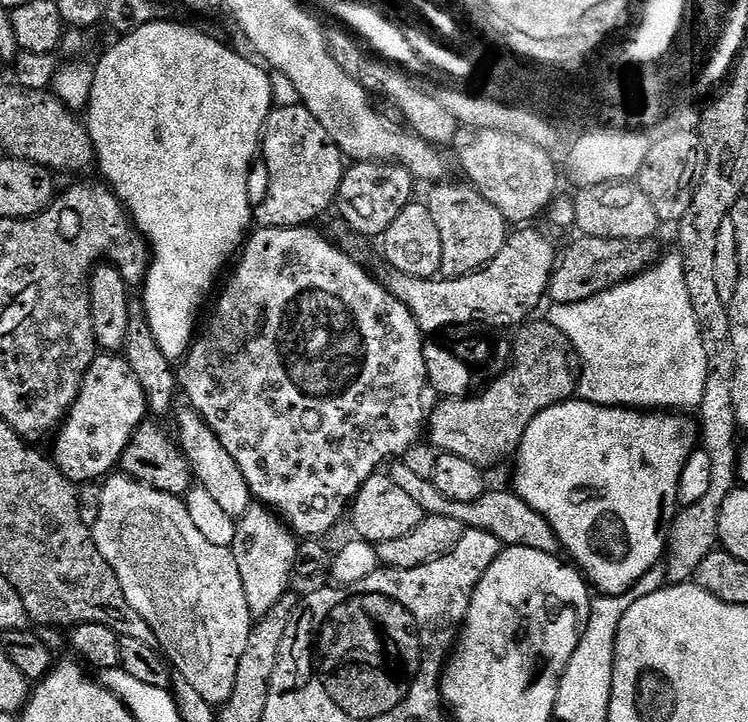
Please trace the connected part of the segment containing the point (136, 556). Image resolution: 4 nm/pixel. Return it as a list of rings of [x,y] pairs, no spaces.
[[[112,474],[103,481],[101,490],[101,510],[99,511],[98,522],[91,527],[92,537],[98,546],[98,554],[110,562],[110,570],[118,578],[118,586],[122,586],[122,594],[126,594],[126,602],[146,618],[146,626],[156,636],[156,644],[159,651],[163,653],[169,665],[174,669],[175,675],[181,680],[190,682],[206,702],[213,706],[222,706],[230,698],[234,690],[234,678],[238,674],[238,662],[242,654],[246,651],[246,641],[252,633],[254,617],[250,614],[250,606],[246,606],[246,590],[242,590],[242,574],[238,574],[238,562],[234,562],[234,554],[231,548],[213,546],[211,542],[206,542],[202,534],[194,526],[194,521],[190,518],[190,510],[187,503],[179,496],[171,496],[162,490],[154,490],[150,486],[140,484],[137,480],[132,480],[123,474]]]

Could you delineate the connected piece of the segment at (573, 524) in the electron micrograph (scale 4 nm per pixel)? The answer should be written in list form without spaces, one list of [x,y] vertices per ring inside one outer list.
[[[573,398],[550,406],[550,410],[542,410],[542,414],[538,414],[538,418],[534,418],[530,422],[530,426],[522,438],[520,451],[514,457],[514,463],[516,463],[514,491],[524,499],[526,506],[534,506],[534,510],[538,510],[538,514],[542,514],[542,518],[546,518],[546,522],[550,522],[554,534],[560,540],[561,549],[565,553],[568,551],[569,557],[567,556],[567,559],[583,573],[589,585],[597,593],[606,596],[622,594],[626,590],[630,590],[630,586],[634,586],[634,582],[638,582],[638,578],[642,578],[642,574],[646,574],[646,570],[650,570],[655,564],[661,563],[664,546],[668,542],[667,527],[676,517],[678,511],[676,502],[678,498],[678,478],[682,474],[682,466],[686,466],[690,454],[698,444],[697,421],[695,419],[687,420],[684,416],[687,415],[677,414],[672,410],[607,408],[579,398]]]

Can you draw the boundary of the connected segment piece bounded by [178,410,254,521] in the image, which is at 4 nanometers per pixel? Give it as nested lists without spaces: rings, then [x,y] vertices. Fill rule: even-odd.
[[[184,410],[181,414],[178,447],[184,451],[184,456],[192,467],[195,483],[208,491],[218,501],[218,507],[226,514],[230,514],[232,520],[239,520],[246,514],[248,508],[253,507],[252,491],[246,486],[246,480],[242,478],[238,464],[230,458],[230,454],[226,454],[226,448],[222,446],[222,442],[218,442],[210,426],[206,426],[206,422],[197,412]]]

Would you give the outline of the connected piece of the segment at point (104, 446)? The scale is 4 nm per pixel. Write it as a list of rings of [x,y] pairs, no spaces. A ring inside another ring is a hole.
[[[98,354],[82,382],[82,390],[78,394],[74,406],[55,433],[56,445],[53,446],[52,452],[50,451],[51,459],[60,469],[61,474],[77,486],[103,481],[119,465],[134,430],[138,430],[138,426],[148,415],[146,394],[142,394],[142,385],[139,384],[134,370],[130,370],[124,356]]]

